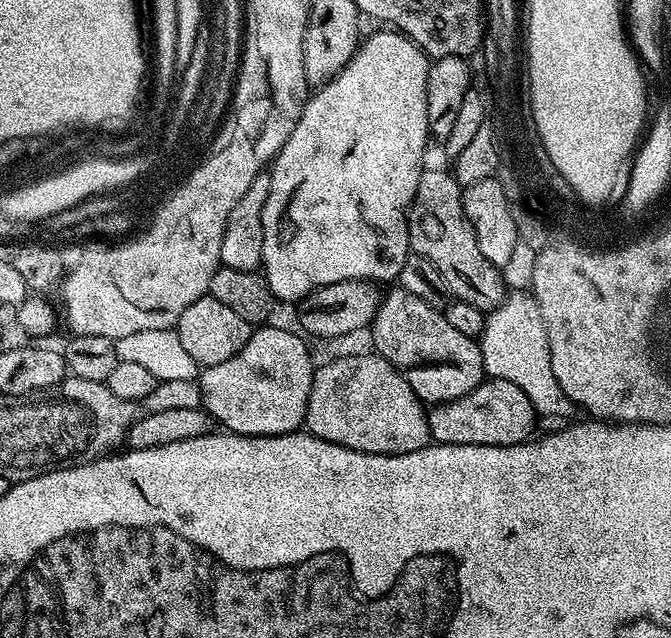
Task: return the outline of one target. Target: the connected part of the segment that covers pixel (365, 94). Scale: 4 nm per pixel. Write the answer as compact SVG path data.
M380 30L368 41L359 45L352 56L352 60L331 80L317 87L308 97L302 114L296 117L295 124L291 125L288 141L281 143L279 152L275 153L270 169L272 181L268 197L264 203L264 245L262 254L264 263L262 275L267 280L273 297L277 301L293 300L299 302L318 288L328 284L337 284L347 280L380 280L395 281L405 271L410 245L408 243L408 210L412 207L412 199L420 181L420 174L425 167L424 151L428 148L430 133L428 131L428 115L426 114L426 82L428 81L429 57L425 56L420 48L404 35L400 30Z

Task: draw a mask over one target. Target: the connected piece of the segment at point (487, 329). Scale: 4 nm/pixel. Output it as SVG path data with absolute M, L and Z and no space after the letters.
M512 291L485 317L480 335L485 373L495 380L514 383L528 398L537 415L560 418L574 412L574 405L558 385L550 363L549 339L535 297L527 291Z

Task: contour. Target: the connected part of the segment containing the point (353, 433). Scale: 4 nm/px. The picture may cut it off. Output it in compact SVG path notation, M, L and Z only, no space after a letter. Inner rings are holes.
M379 354L372 356L344 356L341 360L328 360L312 373L312 389L306 406L304 424L312 435L326 442L334 442L343 448L358 450L379 456L410 454L419 448L427 448L428 414L425 405L416 397L404 373Z

